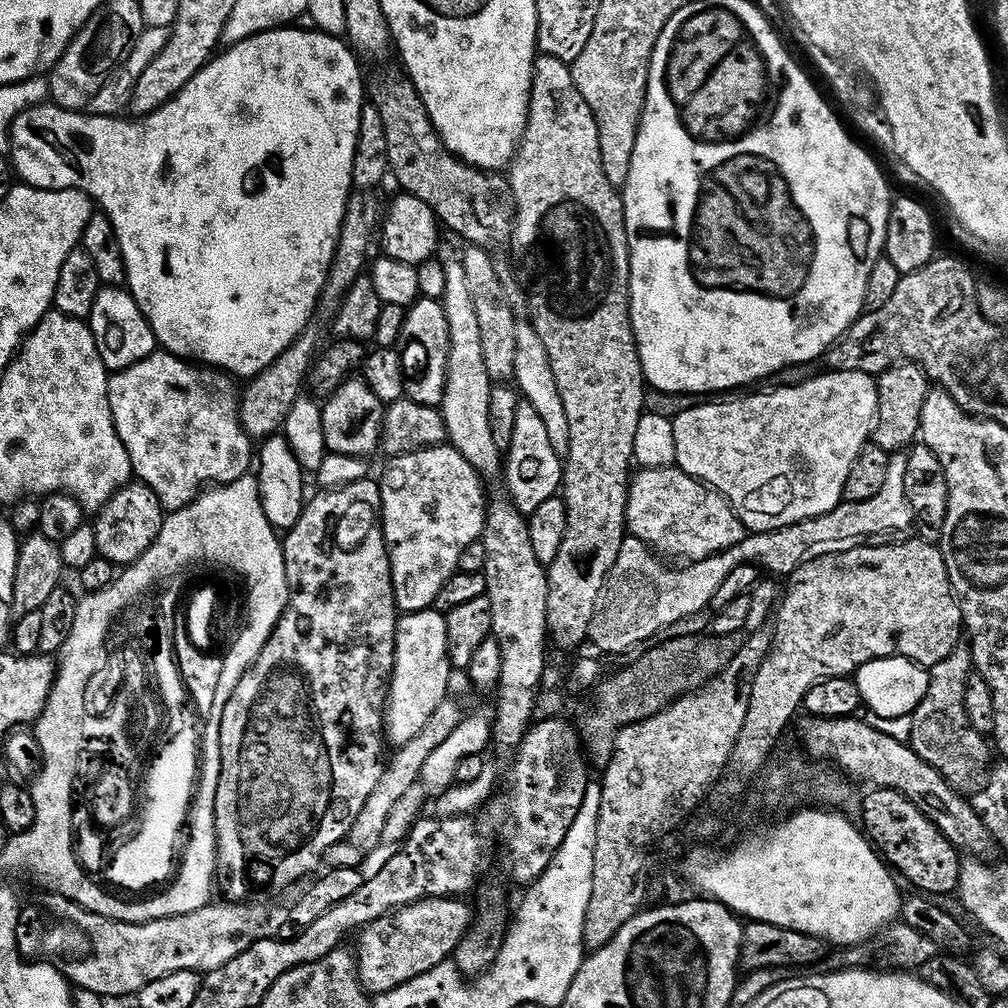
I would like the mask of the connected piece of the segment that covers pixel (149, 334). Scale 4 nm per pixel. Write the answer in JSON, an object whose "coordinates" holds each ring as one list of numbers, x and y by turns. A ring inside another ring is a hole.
{"coordinates":[[101,287,100,293,96,295,90,327,96,339,98,354,109,373,125,372,130,366,150,358,158,351,154,330,127,287]]}

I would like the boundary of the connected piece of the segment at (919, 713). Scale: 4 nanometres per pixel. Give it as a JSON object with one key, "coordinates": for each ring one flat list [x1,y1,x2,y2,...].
{"coordinates":[[933,678,928,687,928,696,914,713,915,719,920,719,921,724,913,726,910,737,916,753,930,762,930,766,945,773,948,783,957,790,964,790,967,784,974,783,976,779,979,781,990,768,988,744,980,737,979,730,972,728,971,722,967,720,968,708,964,705,967,692,967,686,960,680]]}

